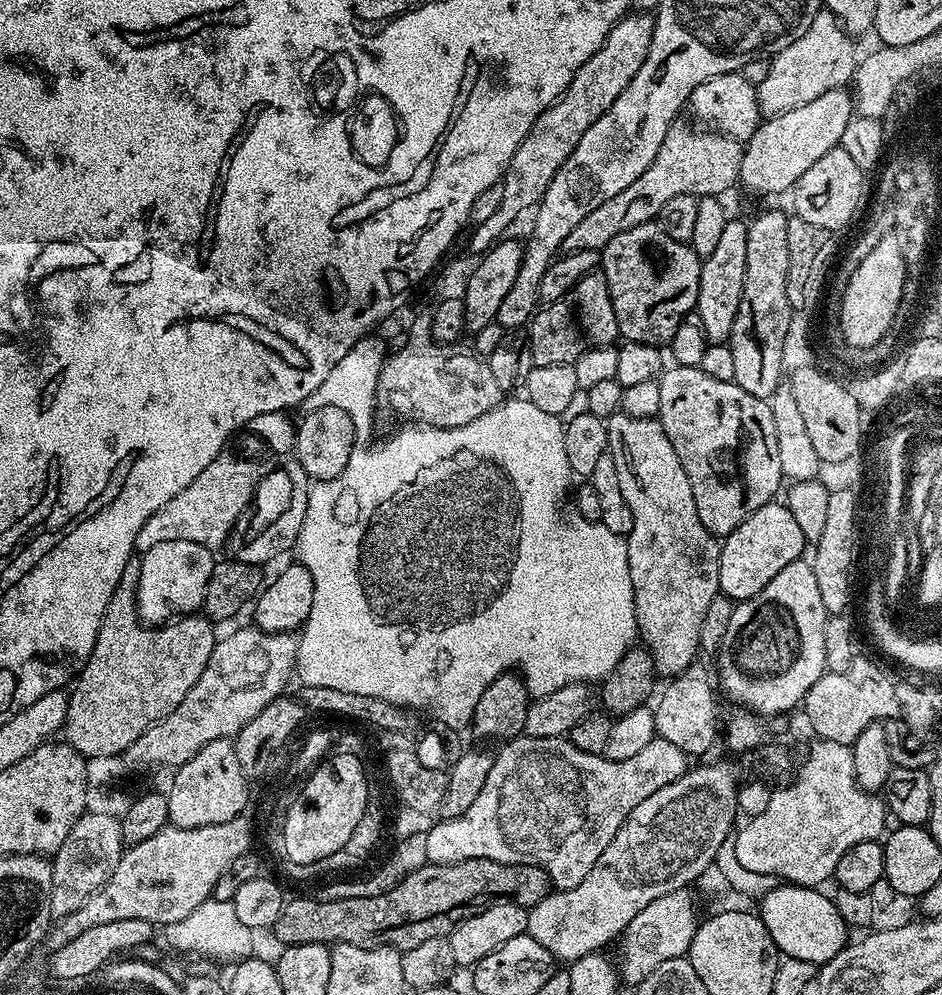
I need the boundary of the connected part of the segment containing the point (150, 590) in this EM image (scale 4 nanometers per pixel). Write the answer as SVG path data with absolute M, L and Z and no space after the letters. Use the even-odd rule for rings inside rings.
M175 539L155 543L140 556L139 582L136 587L136 609L141 620L159 627L183 615L191 615L203 607L206 585L213 573L215 553L201 543Z

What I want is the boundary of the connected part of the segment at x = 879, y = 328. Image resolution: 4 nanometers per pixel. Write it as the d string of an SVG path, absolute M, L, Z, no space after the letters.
M885 238L866 254L862 266L854 270L854 278L850 278L850 286L840 297L845 304L844 330L854 344L871 344L880 340L886 330L890 330L890 322L894 322L894 314L898 314L898 302L902 302L902 290L906 282L906 262L900 249L900 241L896 238Z

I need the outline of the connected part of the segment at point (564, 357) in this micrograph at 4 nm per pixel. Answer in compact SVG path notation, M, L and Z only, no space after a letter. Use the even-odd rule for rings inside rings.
M603 271L591 272L570 294L558 298L558 302L545 304L533 315L530 329L527 333L528 341L532 347L532 363L535 366L558 366L559 364L575 364L583 352L591 348L606 348L617 343L620 331L618 322L614 318L614 306L610 302L610 290L606 286Z

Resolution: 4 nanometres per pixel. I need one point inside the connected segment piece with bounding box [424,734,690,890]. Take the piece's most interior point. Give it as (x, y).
(545, 802)

